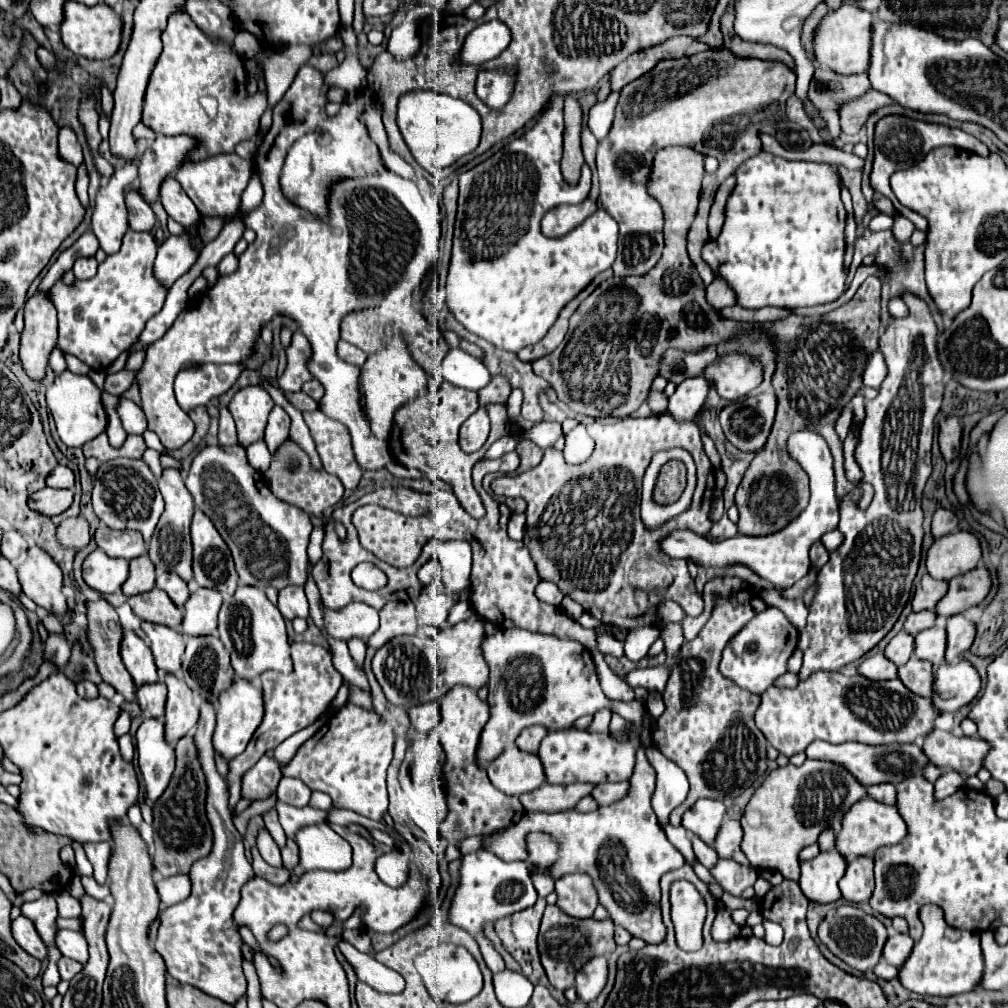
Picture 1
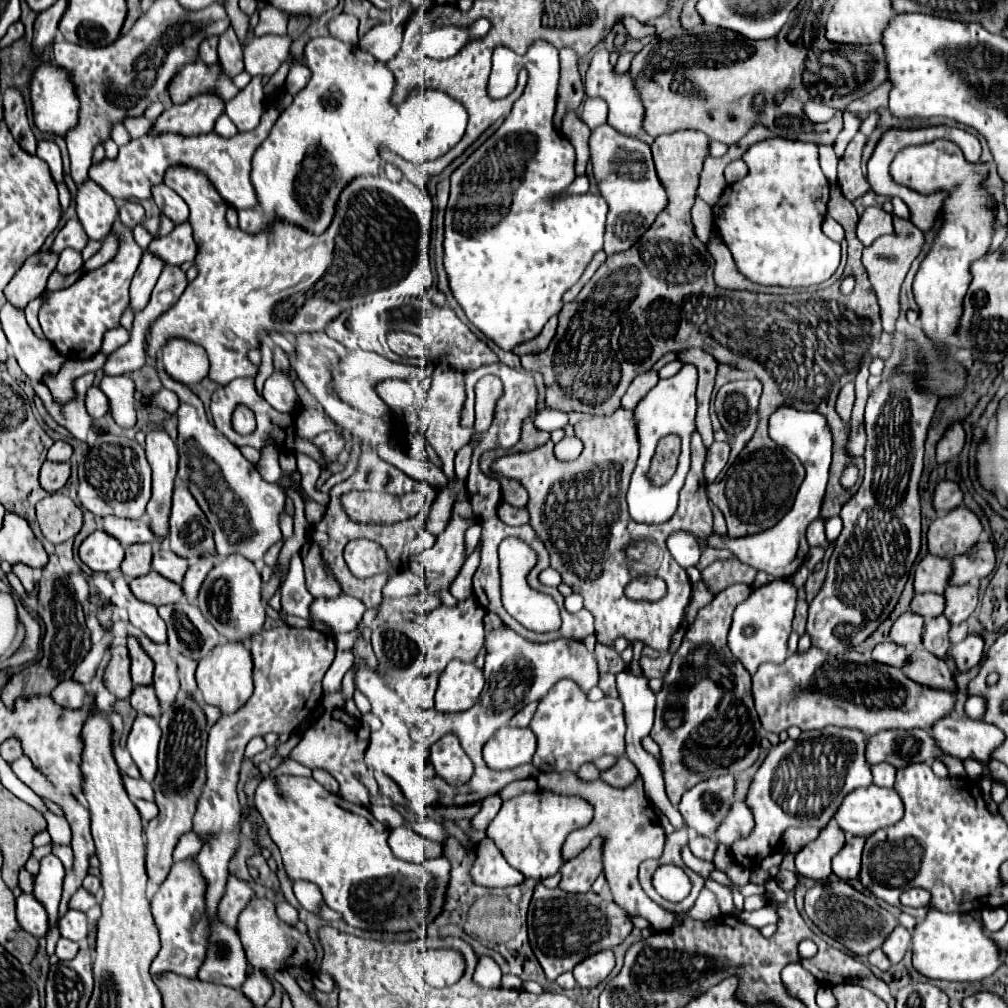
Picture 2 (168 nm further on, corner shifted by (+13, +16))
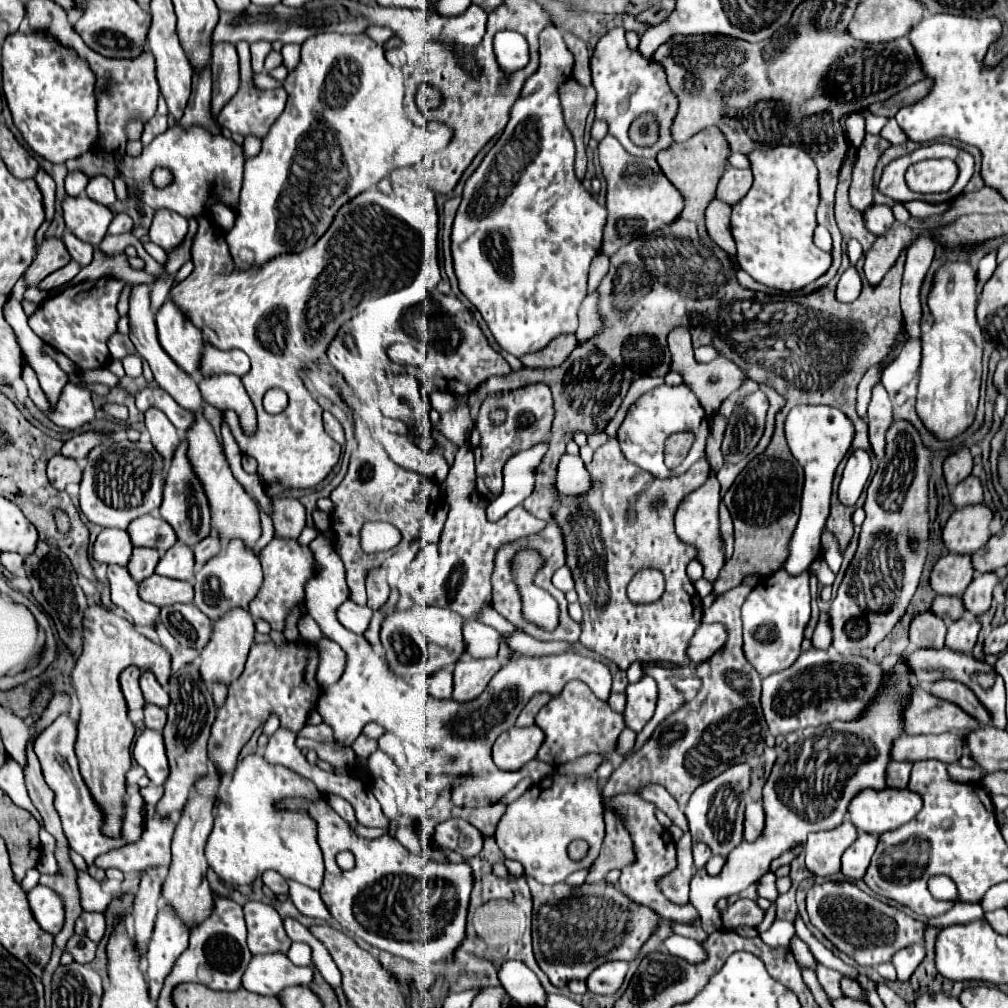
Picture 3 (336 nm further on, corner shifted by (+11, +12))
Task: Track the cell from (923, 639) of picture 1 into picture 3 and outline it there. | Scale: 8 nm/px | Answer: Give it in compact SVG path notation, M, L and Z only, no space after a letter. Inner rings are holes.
M963 614L959 620L955 620L955 622L949 624L947 636L945 636L945 646L951 648L951 650L955 650L955 652L967 654L967 652L973 650L973 646L977 642L979 630L981 630L981 626L975 620L975 616Z

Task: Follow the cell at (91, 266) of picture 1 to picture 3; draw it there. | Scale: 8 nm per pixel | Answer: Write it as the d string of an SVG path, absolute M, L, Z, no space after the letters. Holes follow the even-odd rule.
M71 260L67 266L63 266L63 268L55 270L53 274L49 274L49 276L39 284L39 288L43 288L43 290L53 290L53 288L59 288L59 286L65 286L65 284L69 284L69 282L79 274L79 270L81 270L81 264L77 264L75 260Z

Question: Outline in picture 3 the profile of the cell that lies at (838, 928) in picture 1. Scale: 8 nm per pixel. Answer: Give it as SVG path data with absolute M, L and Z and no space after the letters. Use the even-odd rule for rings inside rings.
M823 882L807 892L807 914L811 924L825 934L841 952L851 956L861 966L877 966L889 962L891 956L913 942L923 942L925 924L907 914L881 904L869 894L861 892L851 882Z

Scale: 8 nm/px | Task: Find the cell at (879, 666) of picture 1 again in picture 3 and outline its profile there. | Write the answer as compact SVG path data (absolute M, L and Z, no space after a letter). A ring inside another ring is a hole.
M941 648L941 650L915 650L915 652L901 654L901 660L917 676L917 684L921 688L925 688L925 690L929 690L929 684L933 684L939 678L949 678L949 680L963 682L967 688L973 690L977 700L981 700L981 704L987 708L995 728L1005 728L1005 688L1003 688L1003 680L985 662L977 662L973 656L959 654L959 652L953 652L949 648Z

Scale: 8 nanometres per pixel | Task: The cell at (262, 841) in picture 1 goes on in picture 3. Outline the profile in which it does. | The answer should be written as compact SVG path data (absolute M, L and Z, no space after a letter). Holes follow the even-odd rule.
M290 879L287 880L287 884L289 886L289 896L291 896L293 904L297 906L297 910L301 914L311 916L311 918L319 918L319 920L331 920L331 914L325 908L317 890Z

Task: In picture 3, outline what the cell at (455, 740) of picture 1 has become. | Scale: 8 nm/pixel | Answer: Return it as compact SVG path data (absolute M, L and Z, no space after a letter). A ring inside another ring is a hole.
M495 658L485 660L459 660L453 672L453 696L455 702L471 702L477 698L493 678L493 674L501 668L501 662Z

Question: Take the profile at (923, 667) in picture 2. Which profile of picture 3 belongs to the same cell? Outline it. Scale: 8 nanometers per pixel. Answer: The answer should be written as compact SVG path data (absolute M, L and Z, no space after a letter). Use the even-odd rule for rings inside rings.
M937 680L931 684L929 692L937 698L951 700L959 708L963 708L967 714L971 714L981 726L993 726L989 720L989 712L985 712L981 702L973 696L973 692L969 692L969 688L965 688L965 684L955 680Z

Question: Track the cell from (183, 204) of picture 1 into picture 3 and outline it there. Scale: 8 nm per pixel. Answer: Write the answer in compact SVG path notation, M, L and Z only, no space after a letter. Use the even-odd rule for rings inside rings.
M161 208L155 212L155 218L153 218L153 224L149 230L149 238L155 244L163 246L165 252L169 252L177 244L181 244L181 240L185 238L187 226L189 226L189 220L185 216L173 212L173 210Z

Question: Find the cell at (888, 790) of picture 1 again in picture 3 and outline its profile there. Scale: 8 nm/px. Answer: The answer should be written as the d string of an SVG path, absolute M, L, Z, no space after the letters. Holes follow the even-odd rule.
M889 762L887 766L887 786L889 788L907 788L909 782L909 772L911 772L911 764L905 762Z

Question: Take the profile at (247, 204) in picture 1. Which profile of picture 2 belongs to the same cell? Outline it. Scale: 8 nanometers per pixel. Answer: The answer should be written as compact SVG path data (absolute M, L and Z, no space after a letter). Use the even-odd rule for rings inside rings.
M253 76L251 82L247 84L247 88L243 88L225 106L225 114L233 120L233 124L239 128L239 132L253 130L259 124L261 114L265 112L267 100L263 96L261 78L263 76Z

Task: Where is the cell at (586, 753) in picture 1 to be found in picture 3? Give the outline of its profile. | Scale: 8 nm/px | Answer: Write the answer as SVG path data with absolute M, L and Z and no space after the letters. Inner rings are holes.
M581 680L567 682L565 688L539 710L535 724L545 734L545 742L541 744L537 758L555 768L565 762L573 762L585 754L615 754L619 734L625 728L623 714L611 710L607 702L593 696L593 692Z

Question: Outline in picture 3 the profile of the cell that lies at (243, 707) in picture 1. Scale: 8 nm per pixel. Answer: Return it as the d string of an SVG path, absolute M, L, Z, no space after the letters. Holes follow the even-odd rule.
M235 608L233 612L229 612L229 616L223 616L223 620L217 620L217 624L213 624L213 640L209 640L209 644L203 648L201 652L201 678L207 686L213 684L233 684L245 670L245 662L249 656L249 648L253 644L253 634L255 634L255 624L253 618L247 610Z

